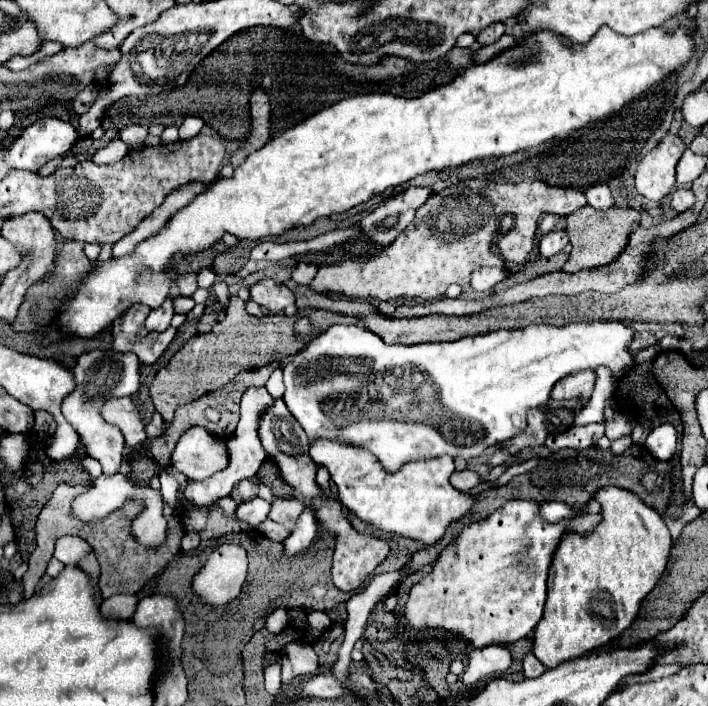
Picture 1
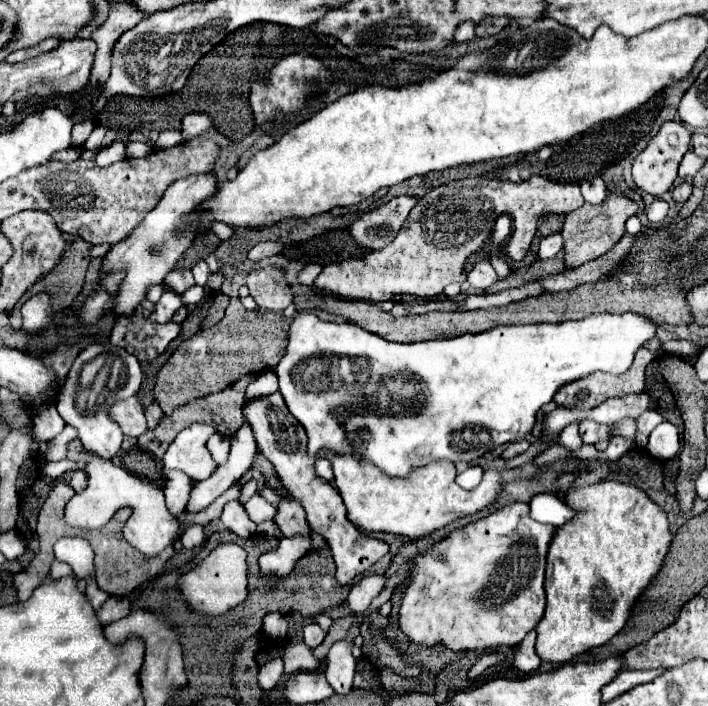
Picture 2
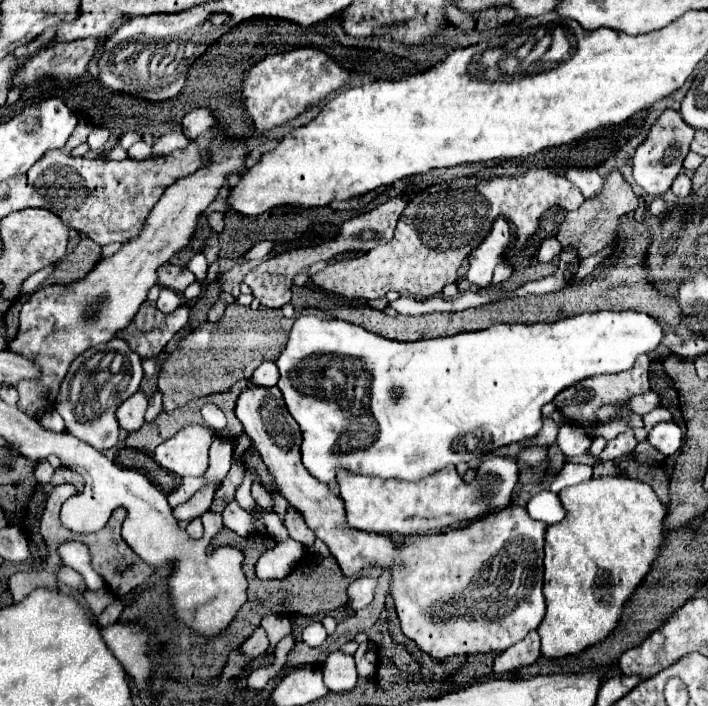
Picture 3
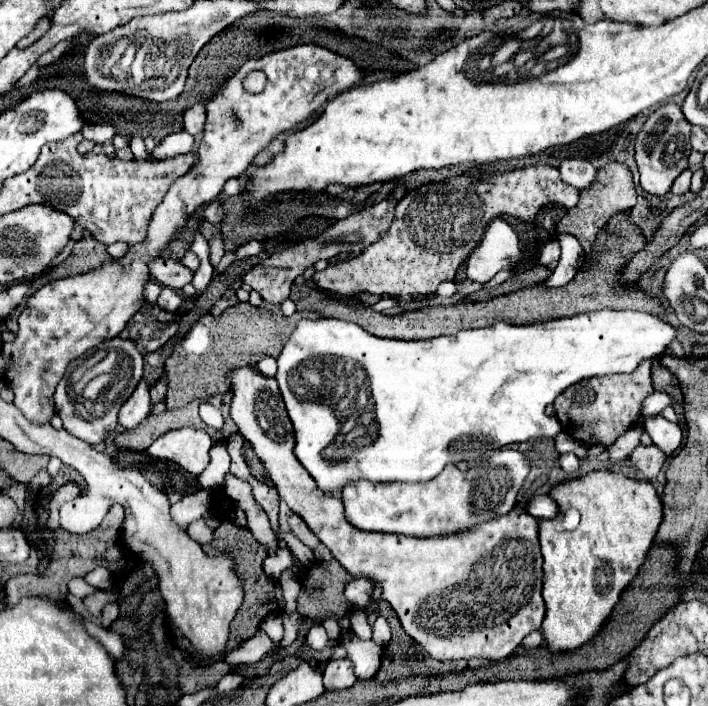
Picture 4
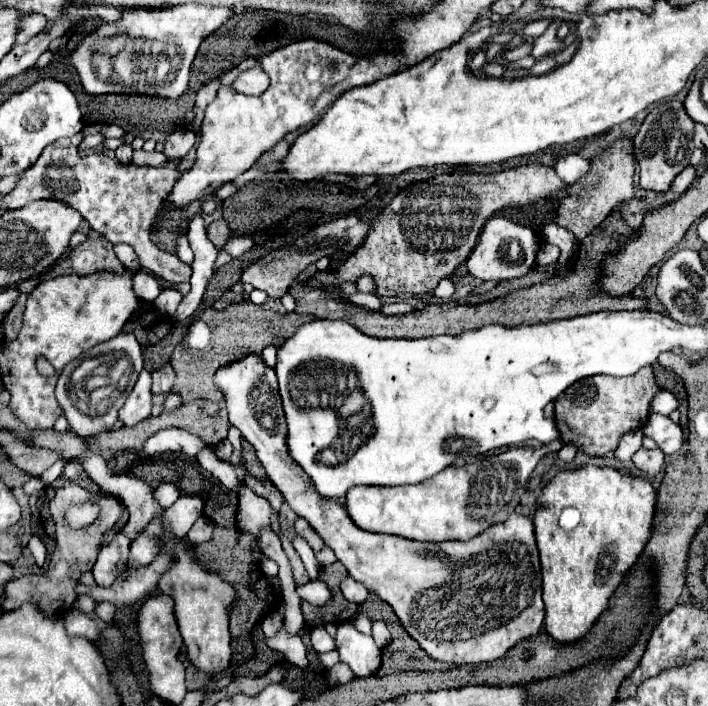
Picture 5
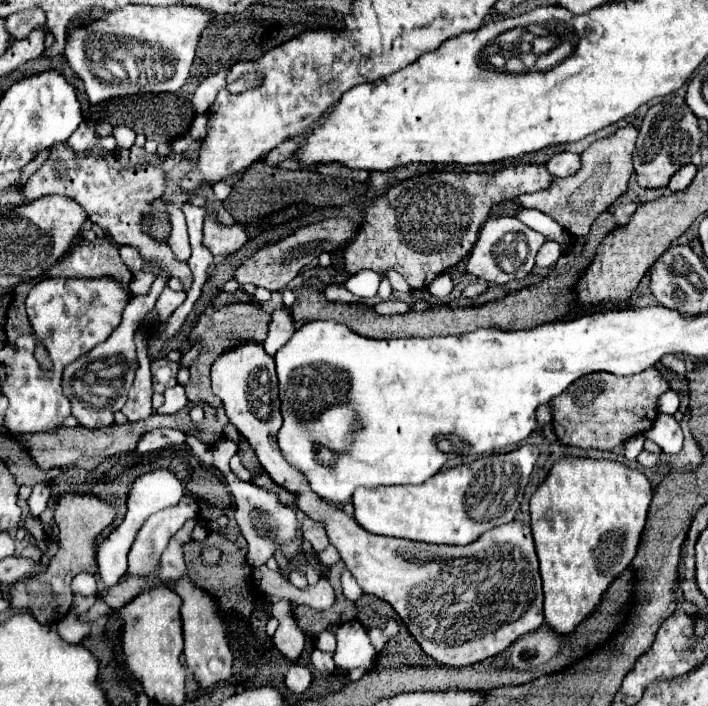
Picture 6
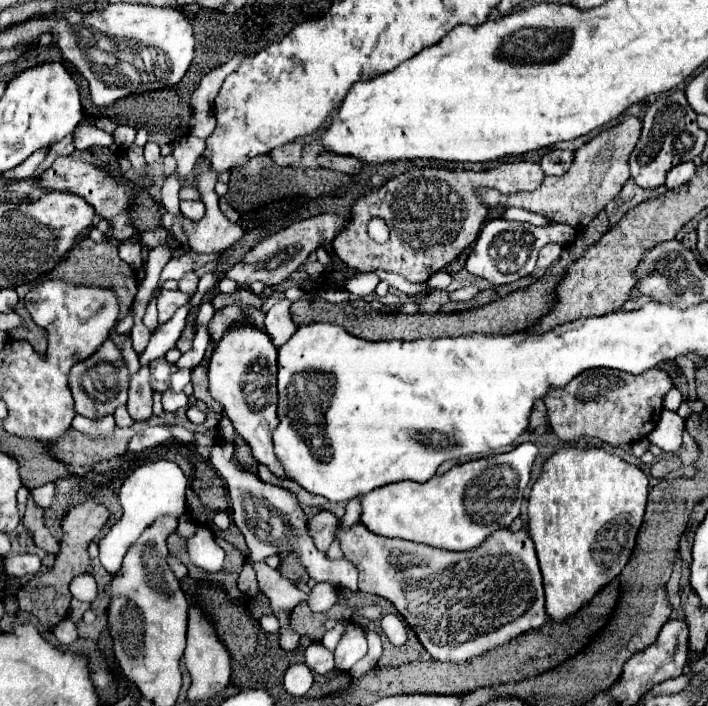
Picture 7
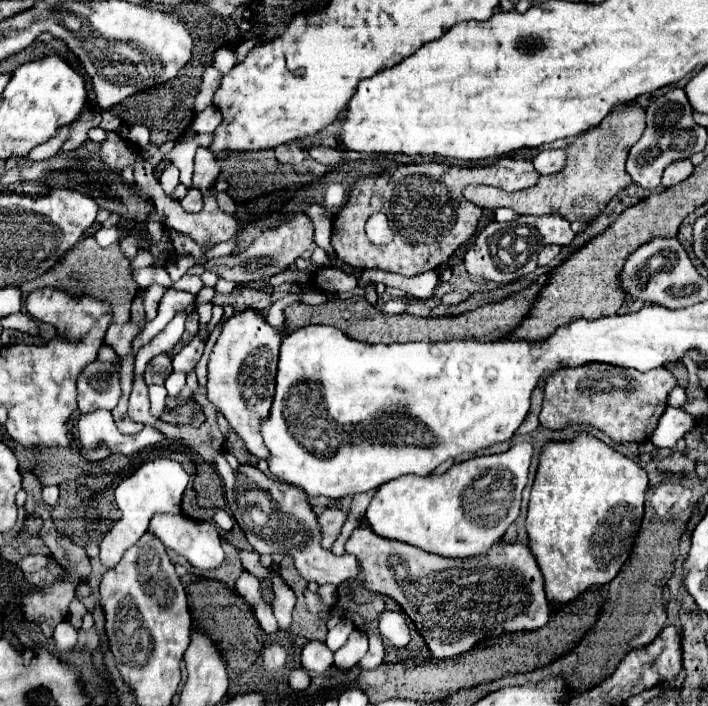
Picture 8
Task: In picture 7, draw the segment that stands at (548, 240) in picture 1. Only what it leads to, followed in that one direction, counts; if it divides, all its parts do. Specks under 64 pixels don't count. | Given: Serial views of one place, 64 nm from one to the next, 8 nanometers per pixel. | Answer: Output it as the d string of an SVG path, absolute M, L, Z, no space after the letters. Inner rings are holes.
M548 244L548 246L544 246L540 250L540 254L538 254L538 268L548 268L552 262L558 260L560 252L562 252L560 244Z

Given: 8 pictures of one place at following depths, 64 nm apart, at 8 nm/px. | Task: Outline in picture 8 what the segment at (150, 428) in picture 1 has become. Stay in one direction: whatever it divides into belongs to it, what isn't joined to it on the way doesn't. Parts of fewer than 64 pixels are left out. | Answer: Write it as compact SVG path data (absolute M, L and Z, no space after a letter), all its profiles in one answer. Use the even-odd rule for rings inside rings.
M158 354L146 364L144 380L146 380L146 384L160 384L162 386L170 374L172 374L172 360L168 358L168 354Z

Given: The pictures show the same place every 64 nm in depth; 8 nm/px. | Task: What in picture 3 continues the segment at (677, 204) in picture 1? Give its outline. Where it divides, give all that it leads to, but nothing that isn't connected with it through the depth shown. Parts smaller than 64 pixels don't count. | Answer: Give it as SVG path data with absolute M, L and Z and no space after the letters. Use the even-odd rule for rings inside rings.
M682 172L682 174L678 176L678 180L672 184L672 192L674 192L676 196L684 198L684 196L690 194L690 190L692 190L692 180L690 180L690 176L686 176L686 174Z

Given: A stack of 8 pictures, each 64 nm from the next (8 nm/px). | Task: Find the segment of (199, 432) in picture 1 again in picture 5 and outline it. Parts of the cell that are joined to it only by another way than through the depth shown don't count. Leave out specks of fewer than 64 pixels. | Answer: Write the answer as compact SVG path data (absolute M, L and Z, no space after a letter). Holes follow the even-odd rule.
M168 428L168 430L160 430L154 436L150 436L142 448L142 452L154 456L154 454L162 454L162 452L182 452L184 458L196 458L198 450L204 448L206 444L180 428Z

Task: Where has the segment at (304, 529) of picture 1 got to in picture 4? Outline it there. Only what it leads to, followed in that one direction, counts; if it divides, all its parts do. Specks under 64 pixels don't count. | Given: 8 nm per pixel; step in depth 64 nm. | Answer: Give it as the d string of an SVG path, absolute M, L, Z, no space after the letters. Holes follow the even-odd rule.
M278 550L276 556L267 556L262 563L264 573L274 581L279 580L284 568L290 568L290 552L288 550L284 550L284 554L282 554L282 550Z

